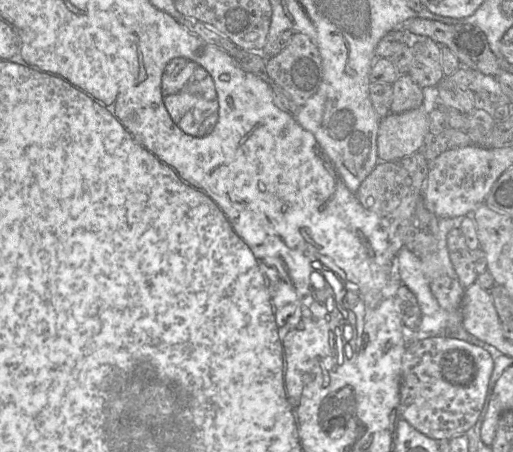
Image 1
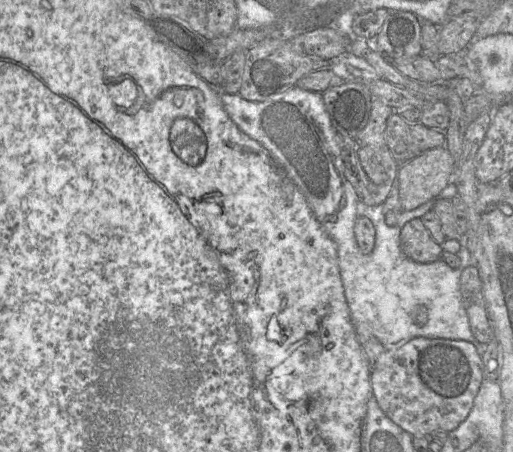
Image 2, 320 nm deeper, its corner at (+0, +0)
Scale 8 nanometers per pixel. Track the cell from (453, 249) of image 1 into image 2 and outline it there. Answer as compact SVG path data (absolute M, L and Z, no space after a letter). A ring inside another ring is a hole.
M420 218L407 222L400 233L403 253L418 263L431 263L441 259L443 249L431 237Z

